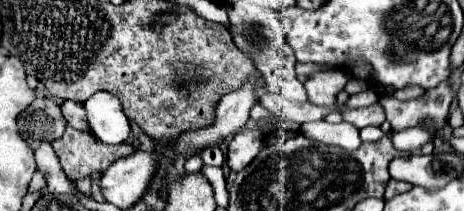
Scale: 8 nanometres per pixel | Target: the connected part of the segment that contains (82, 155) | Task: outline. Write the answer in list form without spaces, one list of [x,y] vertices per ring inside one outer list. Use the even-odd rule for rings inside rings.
[[[70,126],[60,140],[52,142],[52,146],[56,156],[60,156],[60,164],[66,176],[72,182],[76,182],[78,178],[86,178],[92,172],[104,172],[114,160],[136,152],[136,148],[130,144],[108,146]]]

